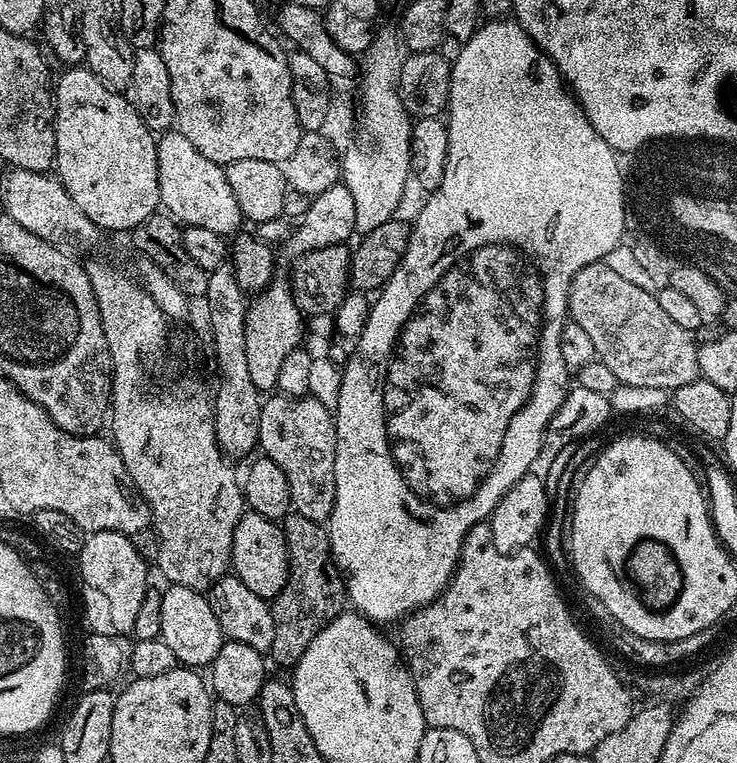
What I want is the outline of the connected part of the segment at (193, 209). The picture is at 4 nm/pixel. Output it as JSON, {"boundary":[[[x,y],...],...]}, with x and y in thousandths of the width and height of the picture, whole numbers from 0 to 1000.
{"boundary":[[[229,170],[216,180],[212,201],[217,265],[227,282],[246,295],[275,296],[278,301],[290,301],[290,307],[305,312],[327,303],[326,271],[300,216],[285,212],[280,202],[269,202],[262,189],[242,170]]]}

